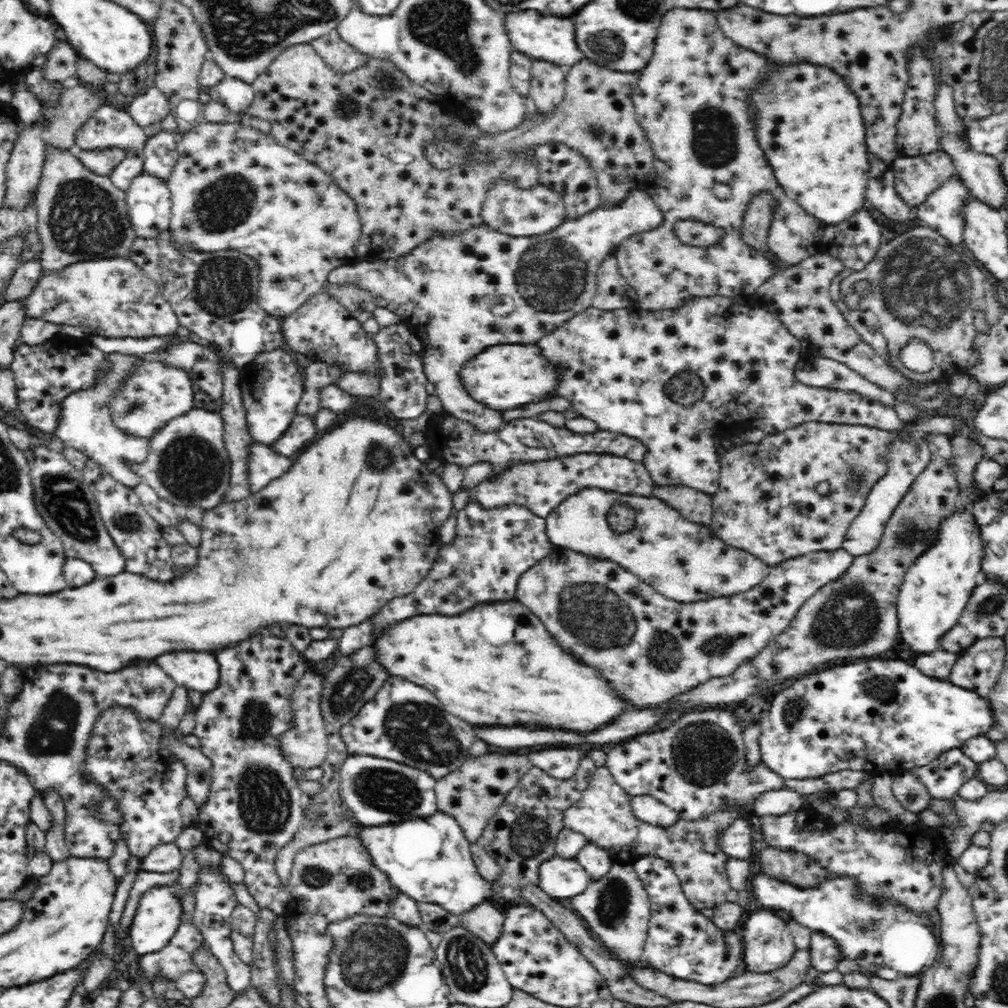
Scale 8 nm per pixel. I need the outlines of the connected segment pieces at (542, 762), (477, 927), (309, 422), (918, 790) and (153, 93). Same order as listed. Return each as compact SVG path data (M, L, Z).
M566 746L558 747L558 750L534 752L534 754L530 754L530 761L532 761L532 766L544 770L558 781L563 781L575 773L580 757L580 750Z
M484 899L461 912L460 923L486 943L493 942L502 934L506 914L502 914L494 900Z
M297 414L282 436L270 445L271 450L284 458L293 458L312 439L314 430L313 417Z
M911 772L893 776L891 788L894 800L904 810L917 814L928 808L931 798L927 788Z
M148 88L142 95L131 98L125 111L138 127L161 123L166 115L171 114L169 99L158 90Z

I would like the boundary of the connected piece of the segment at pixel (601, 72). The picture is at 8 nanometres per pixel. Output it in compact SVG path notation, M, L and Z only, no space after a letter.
M311 43L293 44L286 48L286 50L283 50L280 55L271 62L270 67L266 70L266 72L254 79L252 84L255 95L254 102L252 102L248 108L244 109L242 114L238 114L232 111L232 109L228 109L224 104L213 99L209 101L208 104L202 106L202 108L205 122L208 123L239 123L244 117L260 118L261 120L266 120L270 123L270 135L276 143L295 150L304 160L308 160L311 163L318 165L324 172L326 172L326 174L329 174L334 181L336 181L339 188L343 192L346 192L346 195L350 196L350 199L354 201L361 227L359 228L359 235L353 244L353 260L385 261L404 256L418 243L425 241L434 231L459 231L460 229L465 229L472 225L484 224L481 218L479 218L479 210L481 209L481 204L484 200L486 200L486 190L488 190L488 185L491 183L491 180L496 177L508 177L508 179L512 179L519 188L534 186L535 162L534 155L532 154L534 154L534 150L536 150L538 146L544 146L544 144L550 144L550 142L565 144L570 148L584 153L584 155L592 161L594 171L596 171L596 177L598 177L598 183L600 183L601 188L603 189L603 202L600 205L611 205L612 203L620 202L620 200L624 200L624 198L628 196L628 192L630 192L630 190L641 189L647 185L648 178L650 177L650 174L652 174L652 170L654 170L656 157L654 157L654 149L652 149L652 139L648 137L647 131L643 128L643 124L641 124L641 120L639 120L638 113L636 113L636 108L634 108L633 97L636 96L639 91L636 86L636 82L639 79L639 72L618 72L615 69L602 67L602 64L593 64L593 61L585 59L576 61L576 64L572 64L572 66L565 69L567 74L565 79L565 96L560 104L557 104L551 111L536 111L532 118L526 118L526 120L524 119L523 122L520 122L520 124L518 124L518 128L512 128L512 130L498 133L482 131L482 134L474 137L470 144L468 144L469 154L465 158L465 161L457 167L448 167L447 169L438 168L434 165L434 163L432 163L432 161L428 160L428 157L426 157L426 148L428 148L428 144L436 144L436 142L438 142L438 138L450 139L454 136L455 116L459 116L460 112L458 111L450 114L439 109L436 106L438 96L429 92L429 90L420 84L415 84L415 82L413 82L411 78L408 78L407 75L395 64L395 62L389 60L389 58L366 56L366 61L364 61L362 66L354 68L352 72L340 72L339 74L333 66L327 64L326 60L319 56L318 52L316 52L316 49L311 45Z

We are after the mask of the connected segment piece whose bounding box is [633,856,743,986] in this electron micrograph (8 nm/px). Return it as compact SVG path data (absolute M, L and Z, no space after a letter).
M644 856L633 867L650 901L648 938L639 960L641 966L707 986L730 980L743 956L742 939L734 931L718 928L713 919L702 914L702 909L690 903L681 880L666 860Z

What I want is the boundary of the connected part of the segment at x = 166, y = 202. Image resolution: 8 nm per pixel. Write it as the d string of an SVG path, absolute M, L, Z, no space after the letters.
M142 172L125 192L127 219L136 238L158 238L169 228L172 204L164 180Z

